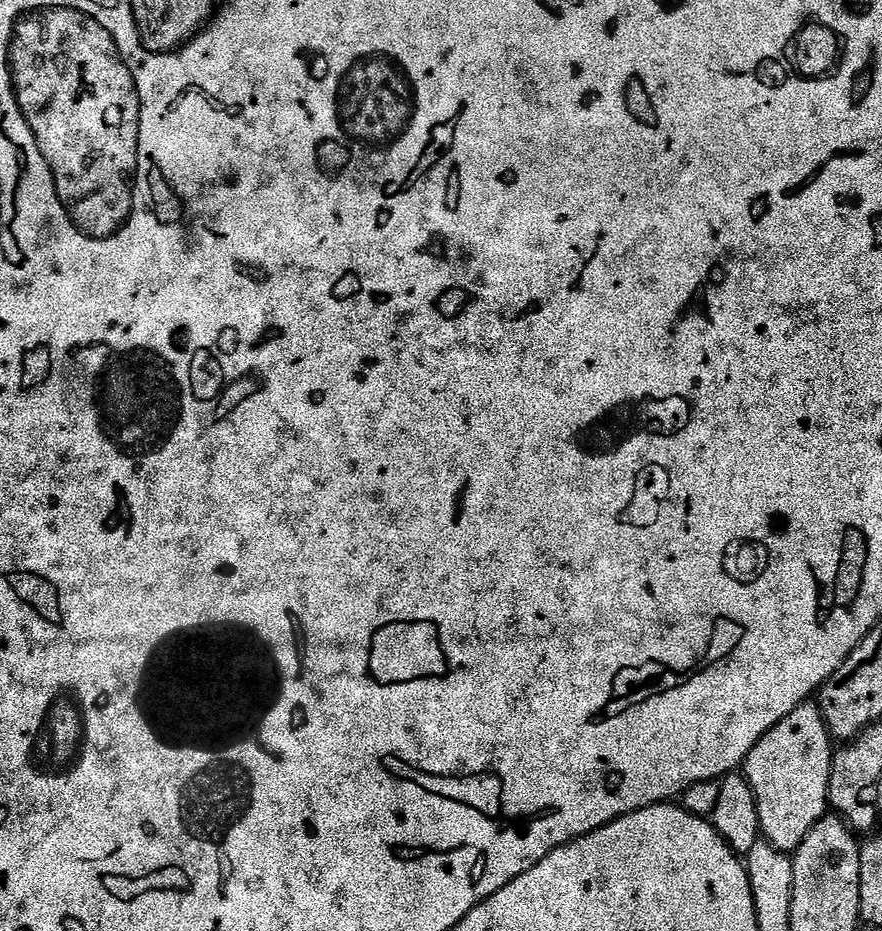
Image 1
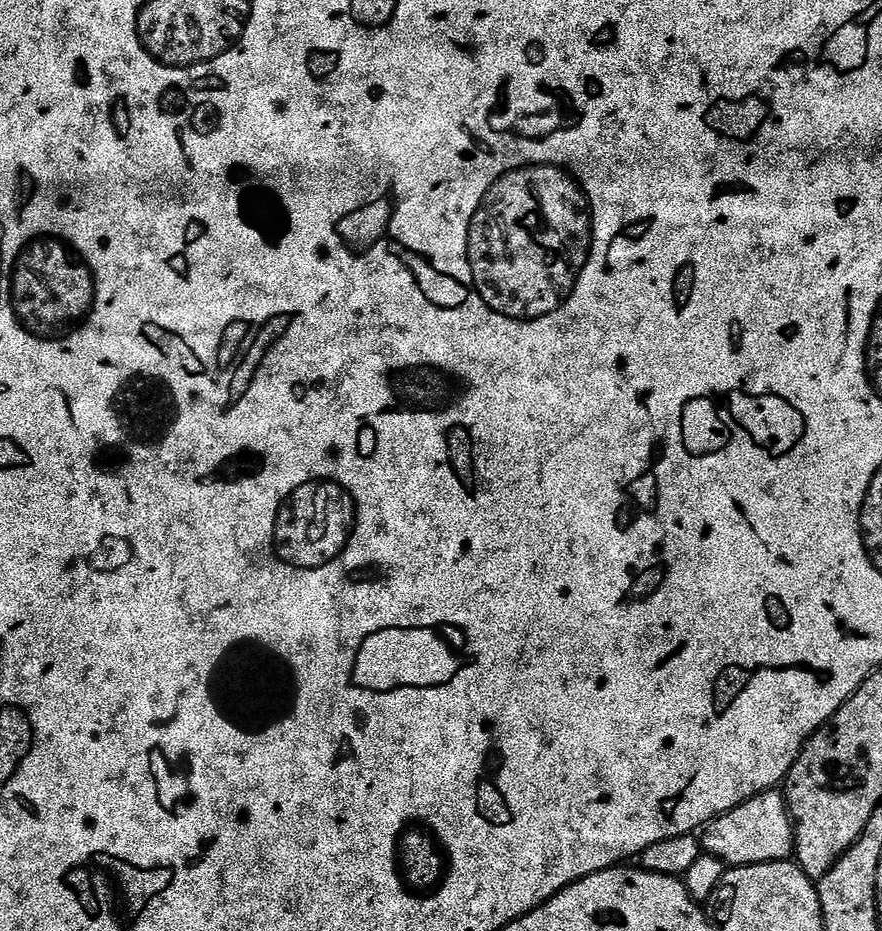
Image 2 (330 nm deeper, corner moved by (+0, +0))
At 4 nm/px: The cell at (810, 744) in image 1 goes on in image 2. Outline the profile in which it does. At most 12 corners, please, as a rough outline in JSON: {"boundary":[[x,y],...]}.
{"boundary":[[780,790],[734,806],[702,832],[734,868],[787,860],[792,815]]}

